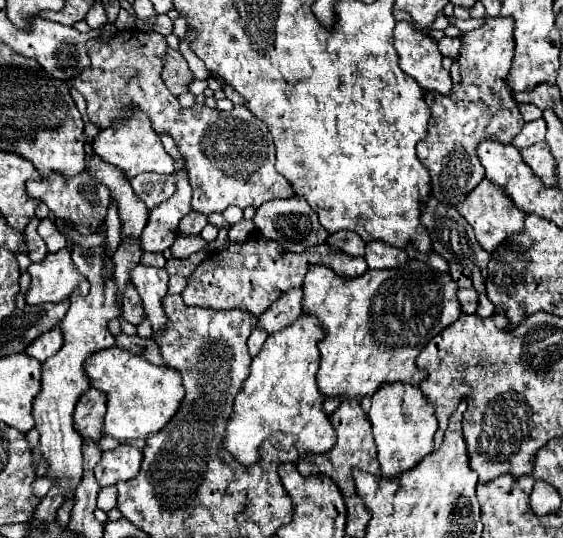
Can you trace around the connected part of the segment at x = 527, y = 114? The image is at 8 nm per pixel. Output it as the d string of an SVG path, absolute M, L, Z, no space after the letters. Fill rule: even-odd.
M519 104L519 110L521 110L521 116L525 122L533 122L533 120L539 120L543 116L543 112L531 104Z

